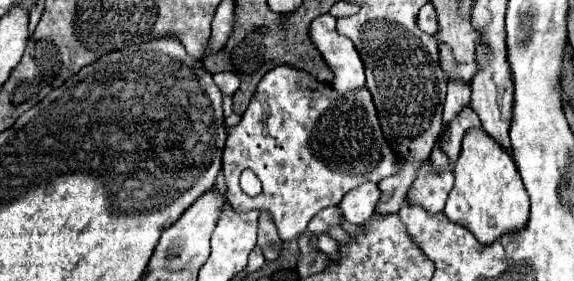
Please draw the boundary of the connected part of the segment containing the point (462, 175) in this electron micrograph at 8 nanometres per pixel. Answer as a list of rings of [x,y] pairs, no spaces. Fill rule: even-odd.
[[[473,128],[463,138],[463,148],[455,162],[455,186],[449,194],[445,216],[467,228],[483,246],[493,244],[501,236],[521,232],[529,220],[529,196],[513,158],[483,130]]]

